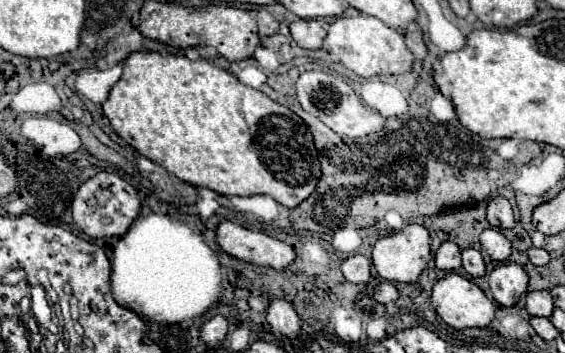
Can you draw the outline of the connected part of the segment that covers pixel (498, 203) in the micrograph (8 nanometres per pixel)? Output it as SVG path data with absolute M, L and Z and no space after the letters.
M495 197L493 201L489 201L487 205L487 221L491 227L497 229L511 229L515 225L513 219L513 209L509 205L509 201L505 197Z

